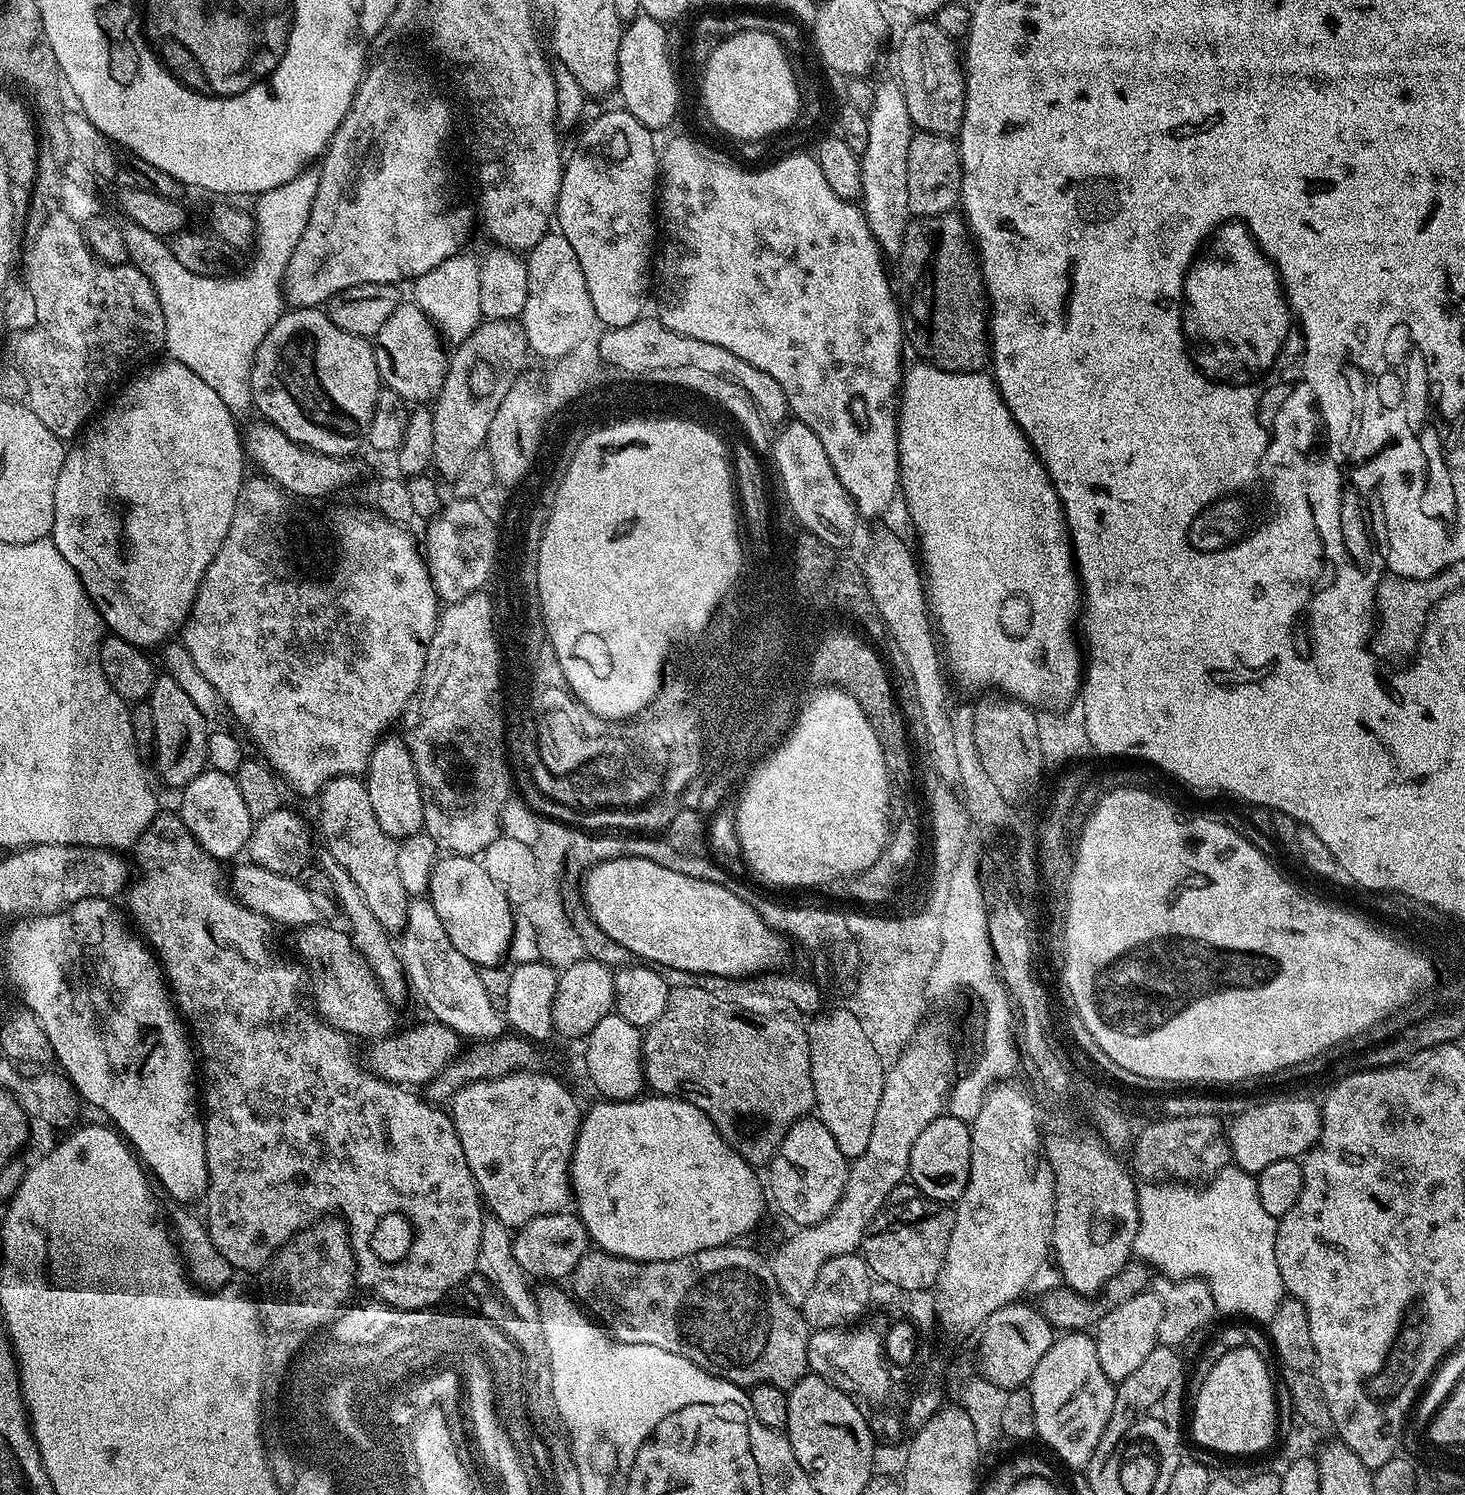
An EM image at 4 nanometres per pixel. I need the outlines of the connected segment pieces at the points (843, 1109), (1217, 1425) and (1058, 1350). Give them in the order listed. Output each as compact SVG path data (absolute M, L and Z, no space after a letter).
M844 1012L832 1013L832 1016L825 1017L813 1015L807 1021L806 1027L818 1119L824 1123L826 1130L830 1130L830 1134L834 1134L834 1142L838 1142L838 1150L842 1150L844 1156L849 1158L861 1156L866 1146L870 1146L870 1130L874 1130L874 1118L878 1114L878 1104L882 1099L885 1080L880 1074L880 1064L877 1064L876 1054L868 1044L868 1040L865 1040L856 1020Z
M1232 1346L1222 1358L1218 1358L1218 1362L1210 1370L1210 1374L1206 1374L1206 1378L1202 1382L1202 1386L1198 1390L1198 1394L1194 1397L1196 1404L1192 1408L1192 1436L1204 1448L1209 1448L1212 1452L1225 1452L1228 1456L1248 1456L1251 1452L1260 1452L1272 1439L1276 1436L1276 1392L1272 1389L1272 1376L1268 1373L1269 1361L1258 1354L1258 1350L1247 1346Z
M1084 1330L1065 1331L1057 1335L1052 1341L1050 1350L1042 1354L1042 1362L1034 1366L1034 1374L1026 1387L1032 1393L1038 1440L1041 1440L1062 1463L1080 1470L1087 1469L1090 1458L1106 1430L1106 1422L1110 1422L1110 1414L1114 1414L1114 1398L1117 1390L1117 1385L1110 1378L1106 1378L1102 1366L1098 1363L1095 1339Z

